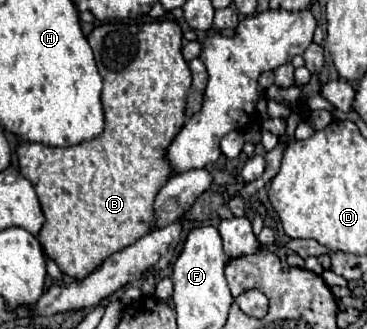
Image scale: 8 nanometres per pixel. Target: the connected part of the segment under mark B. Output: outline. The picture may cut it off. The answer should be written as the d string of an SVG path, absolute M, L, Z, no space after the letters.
M155 21L155 23L143 23L143 25L127 25L127 23L105 23L99 25L91 31L91 35L87 37L93 53L95 53L95 61L97 61L97 69L101 75L109 75L103 77L103 93L101 93L101 101L103 101L103 109L105 109L105 129L99 137L95 137L89 143L79 143L75 147L47 147L47 145L37 145L37 143L21 143L21 147L17 149L19 155L19 163L21 163L21 175L25 179L31 181L31 185L37 189L37 197L45 215L45 223L37 235L45 257L53 259L57 263L57 267L73 277L73 279L85 279L91 271L95 271L113 251L121 251L125 247L129 247L131 243L135 243L135 239L141 239L143 235L147 235L147 231L151 231L155 227L155 209L153 209L153 201L155 195L159 193L159 189L167 183L169 177L173 177L173 167L167 161L167 147L171 145L171 141L175 139L175 135L181 131L183 121L185 121L185 103L187 103L187 95L189 95L189 87L191 87L191 71L187 61L183 59L181 53L181 45L183 45L183 33L179 29L177 23L173 21Z

